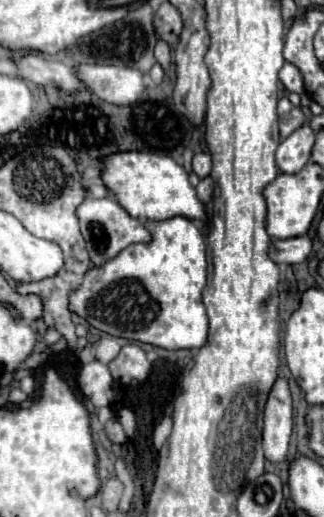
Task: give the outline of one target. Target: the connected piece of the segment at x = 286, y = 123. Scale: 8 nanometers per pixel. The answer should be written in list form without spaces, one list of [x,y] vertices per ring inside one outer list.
[[[281,98],[277,104],[277,112],[279,112],[279,130],[281,130],[281,138],[287,138],[291,132],[295,132],[299,126],[305,124],[305,116],[303,112],[293,106],[287,98]]]

